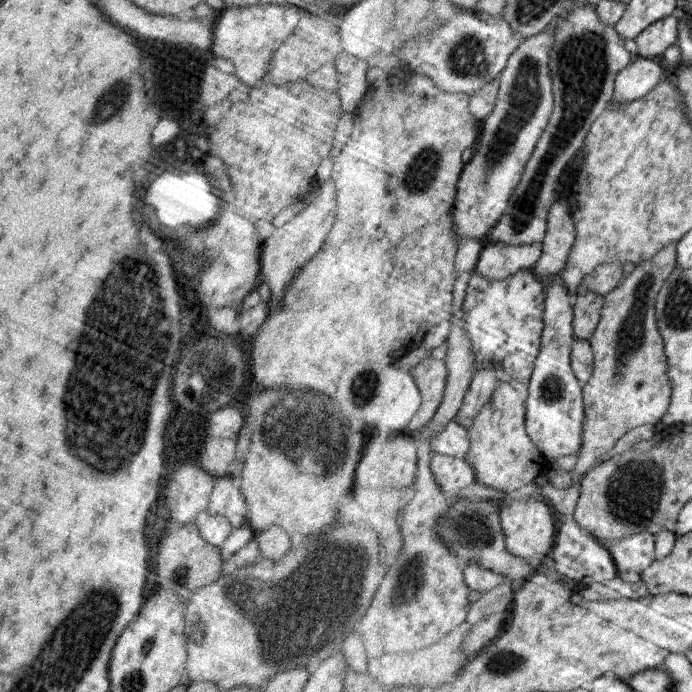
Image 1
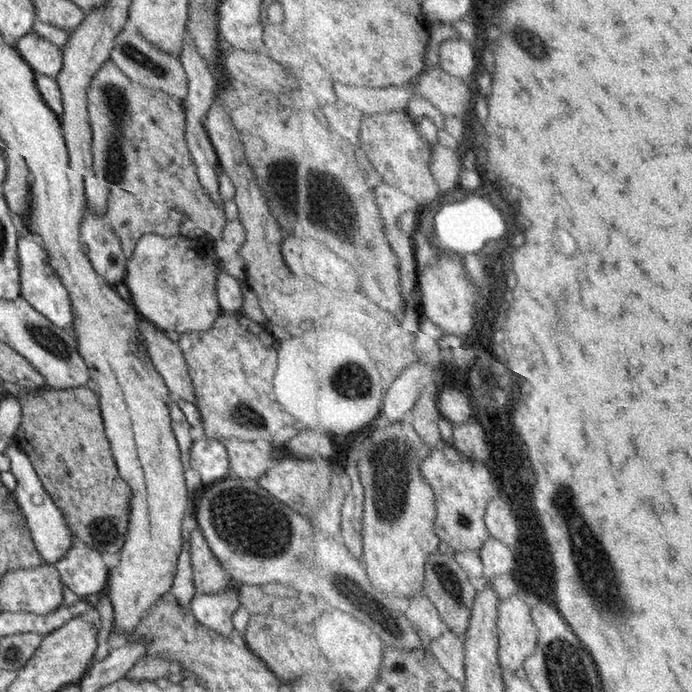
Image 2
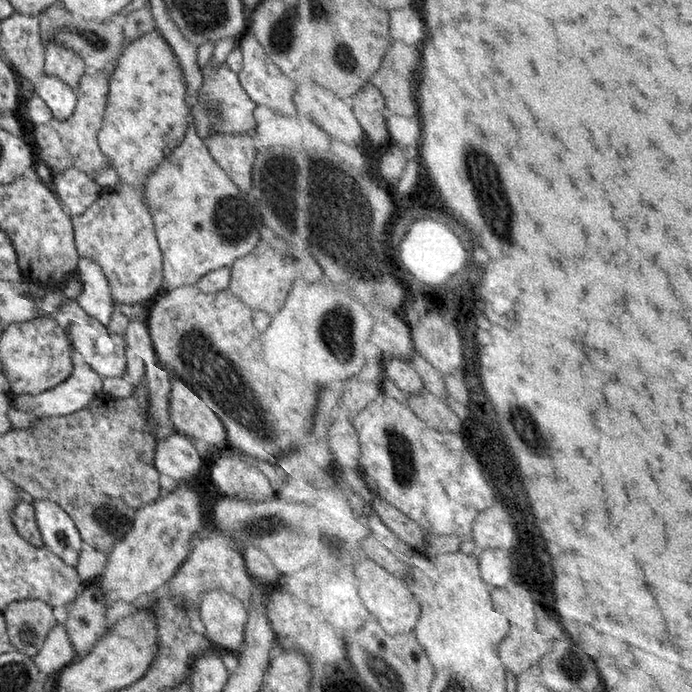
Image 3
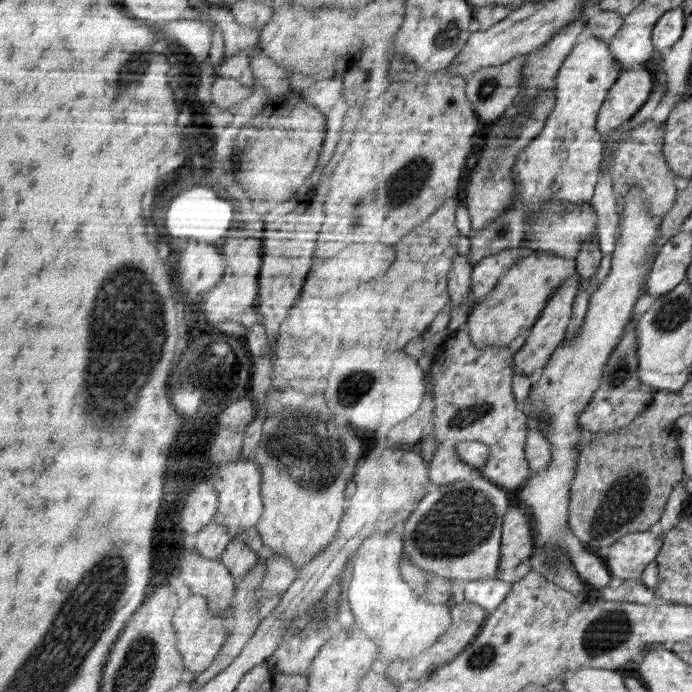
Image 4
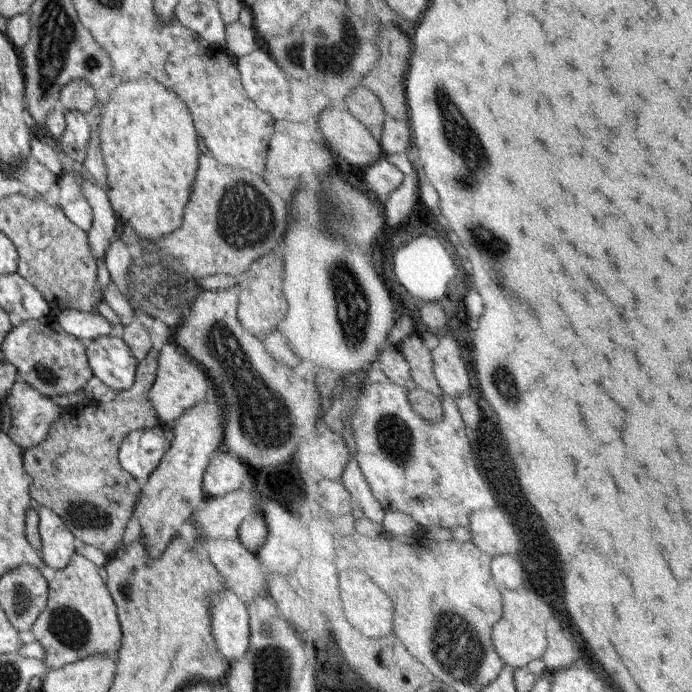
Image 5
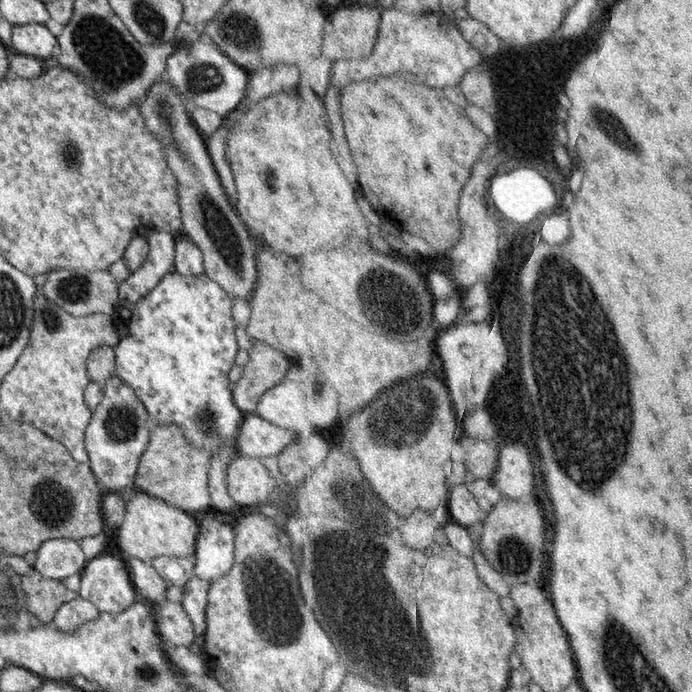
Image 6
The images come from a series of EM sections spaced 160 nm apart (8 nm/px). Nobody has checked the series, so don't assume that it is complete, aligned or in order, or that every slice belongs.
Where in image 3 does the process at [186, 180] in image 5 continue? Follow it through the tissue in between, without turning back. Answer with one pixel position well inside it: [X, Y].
[145, 116]

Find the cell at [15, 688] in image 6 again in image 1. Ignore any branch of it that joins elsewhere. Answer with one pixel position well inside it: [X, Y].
[653, 683]

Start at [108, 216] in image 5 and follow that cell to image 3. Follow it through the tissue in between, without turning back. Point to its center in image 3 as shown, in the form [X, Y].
[94, 300]

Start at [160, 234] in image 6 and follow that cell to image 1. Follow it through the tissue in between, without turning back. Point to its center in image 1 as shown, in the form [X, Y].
[555, 418]

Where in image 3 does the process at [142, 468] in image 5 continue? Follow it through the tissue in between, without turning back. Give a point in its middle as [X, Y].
[175, 457]

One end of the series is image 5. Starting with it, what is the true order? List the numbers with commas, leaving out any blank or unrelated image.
5, 3, 2, 4, 1, 6

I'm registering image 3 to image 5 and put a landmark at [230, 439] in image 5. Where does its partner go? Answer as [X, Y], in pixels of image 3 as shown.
[238, 443]

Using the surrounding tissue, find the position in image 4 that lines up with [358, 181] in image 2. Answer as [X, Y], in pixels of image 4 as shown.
[326, 184]

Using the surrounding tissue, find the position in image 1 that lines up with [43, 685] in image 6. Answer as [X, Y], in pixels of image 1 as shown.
[646, 676]

